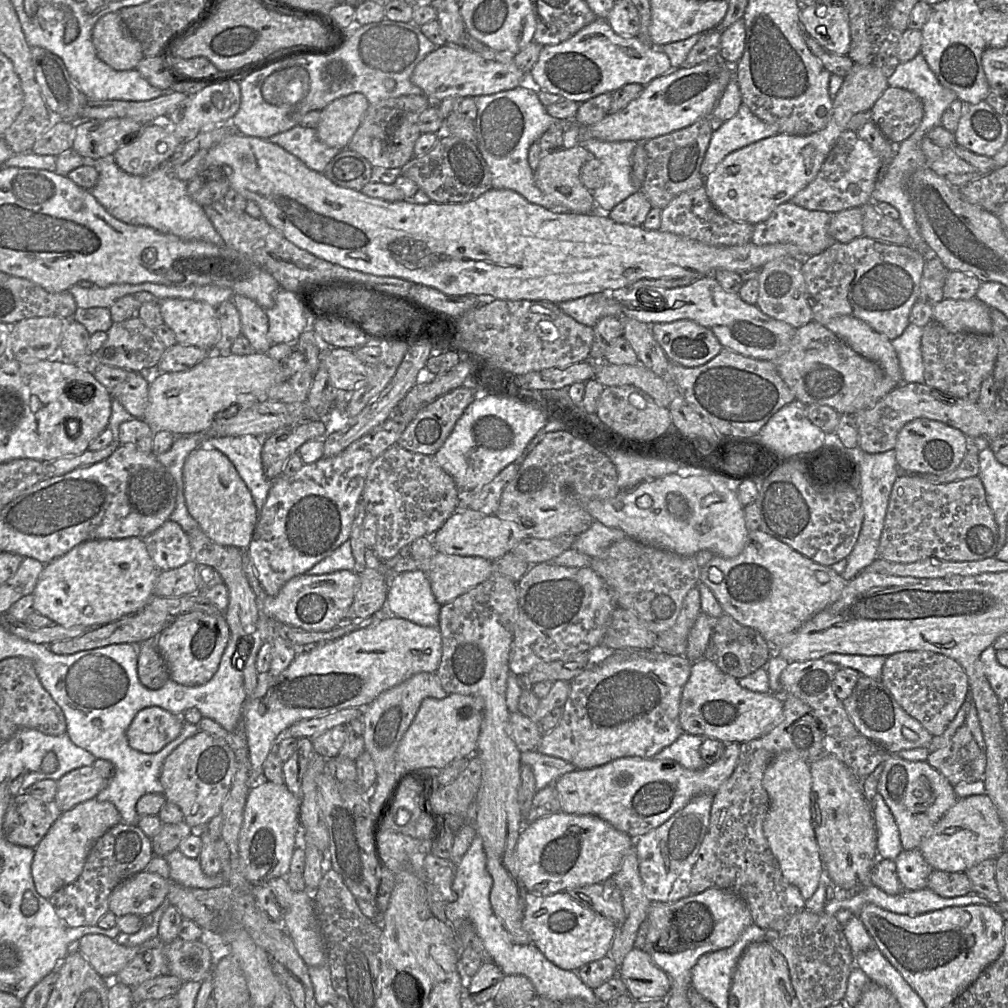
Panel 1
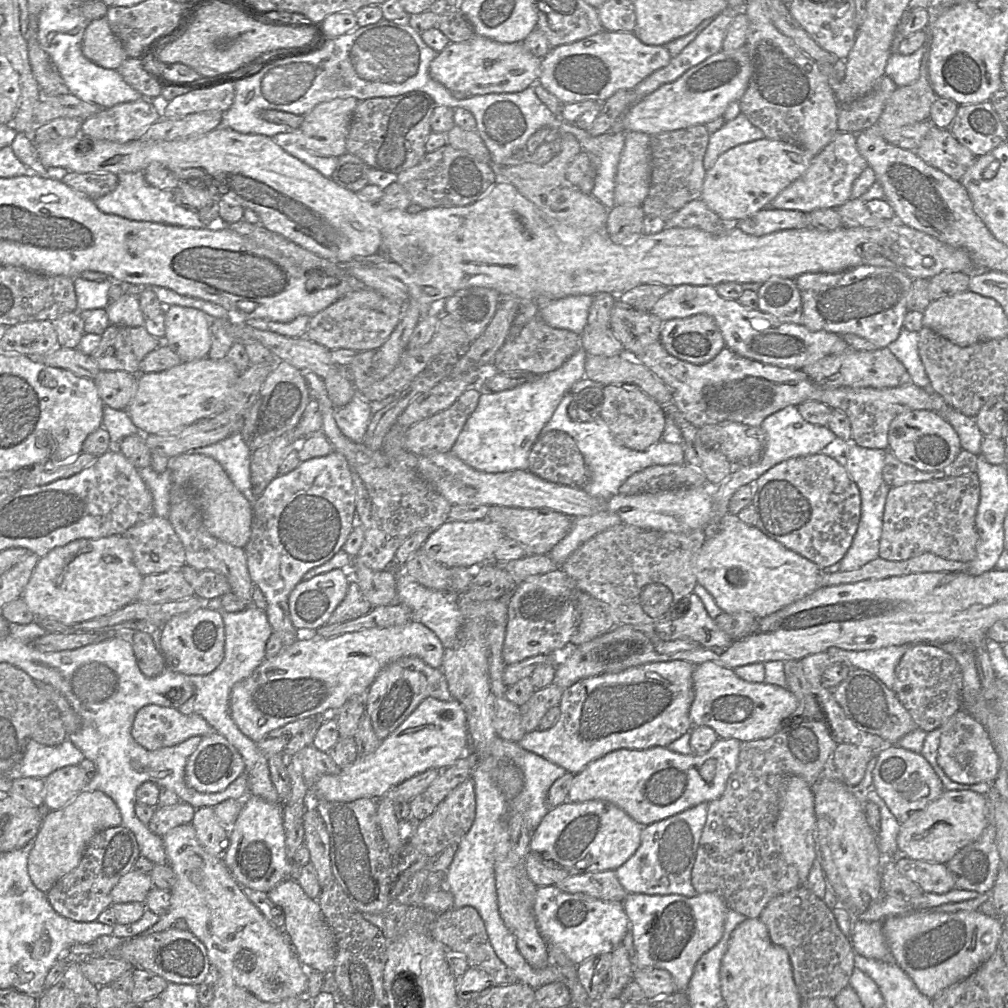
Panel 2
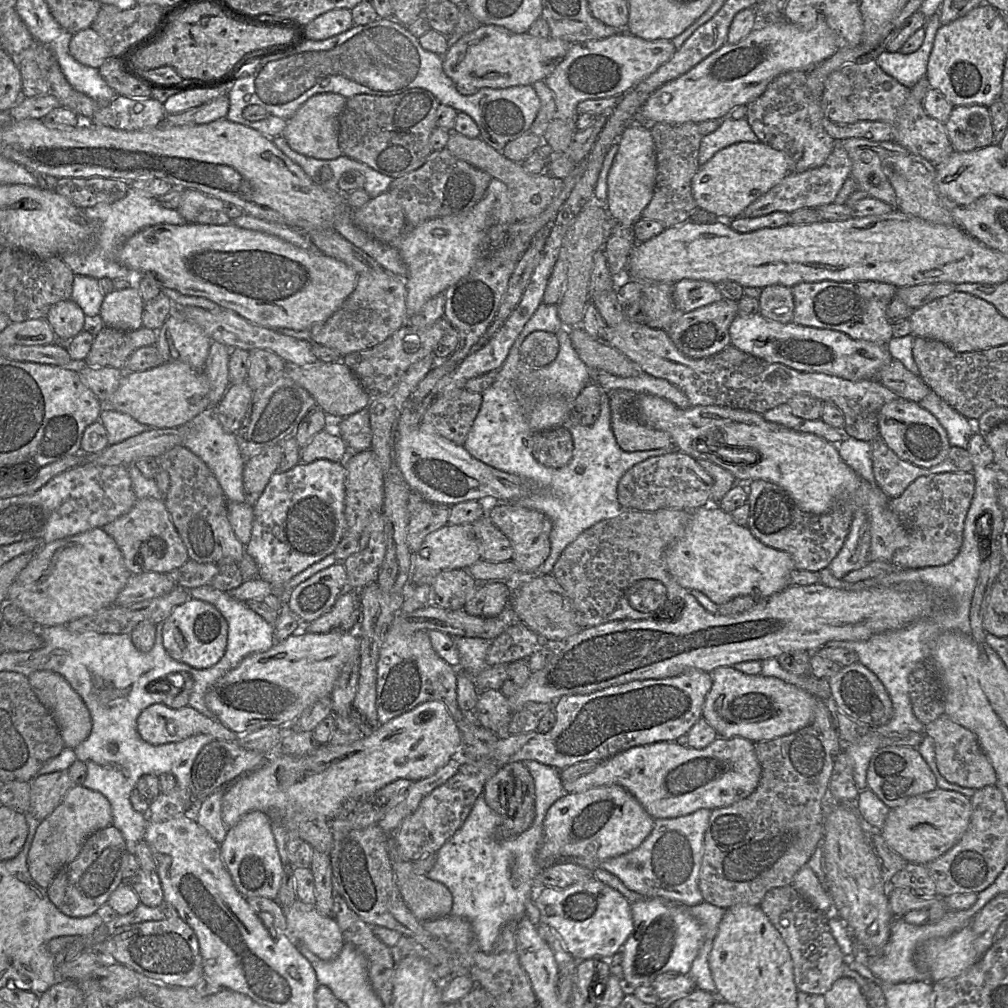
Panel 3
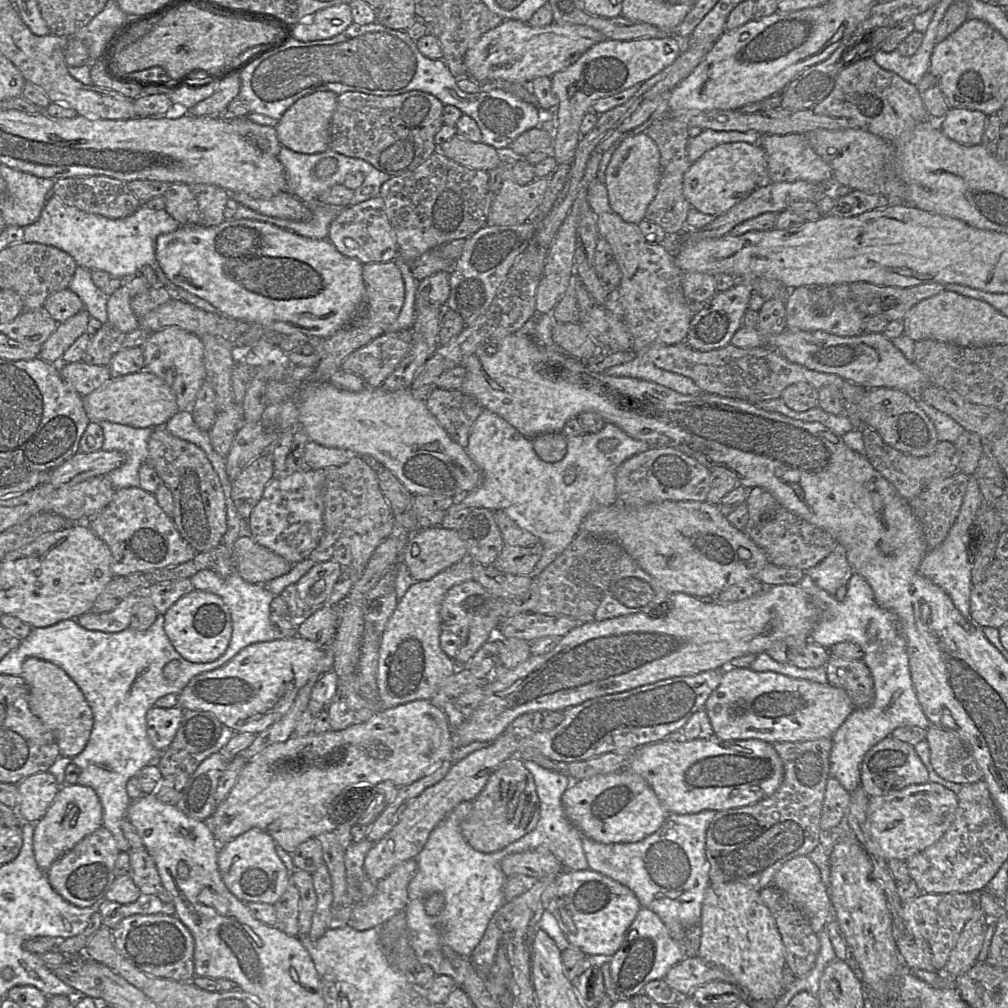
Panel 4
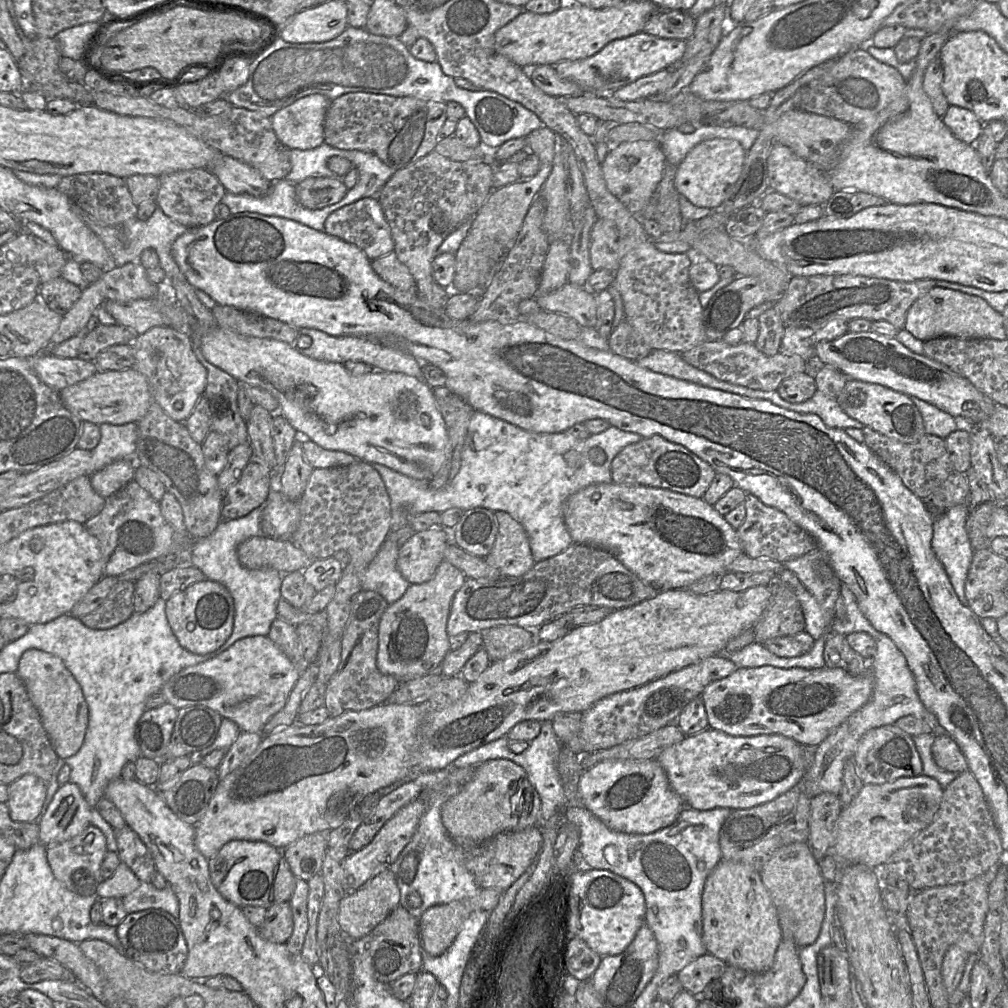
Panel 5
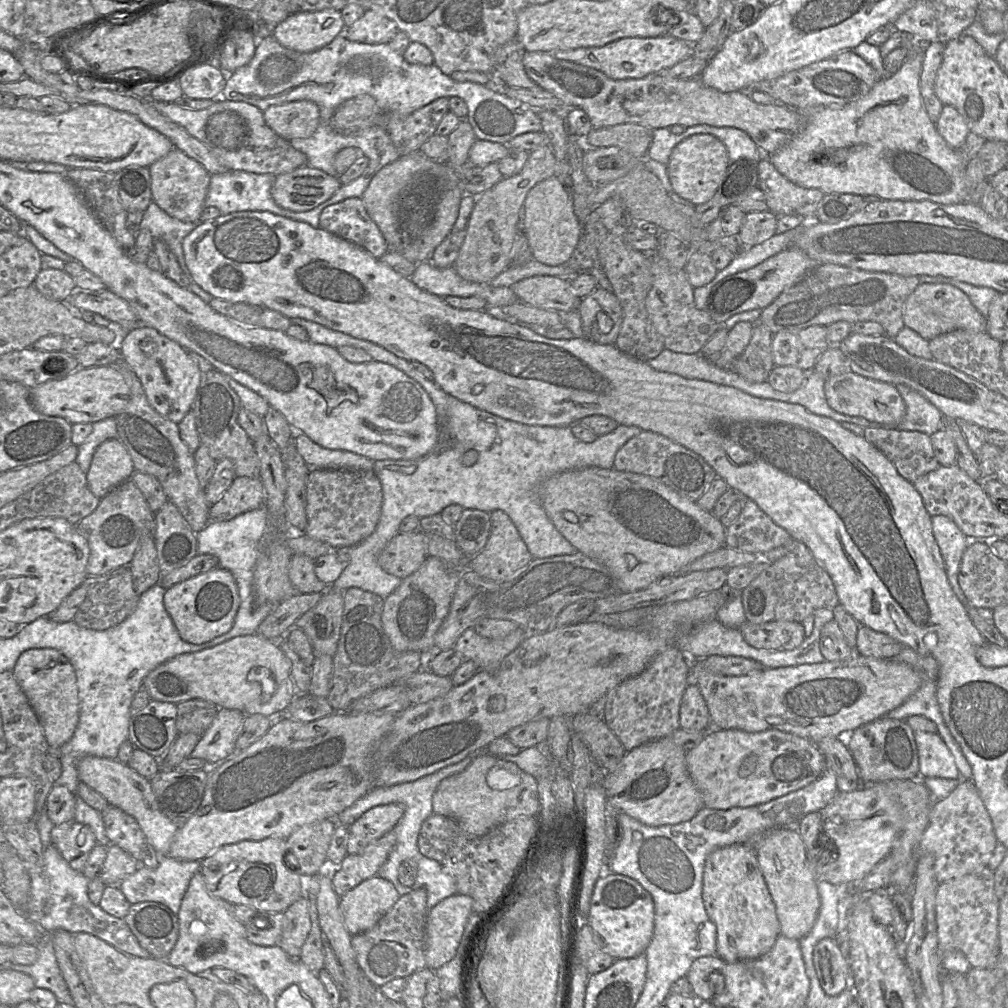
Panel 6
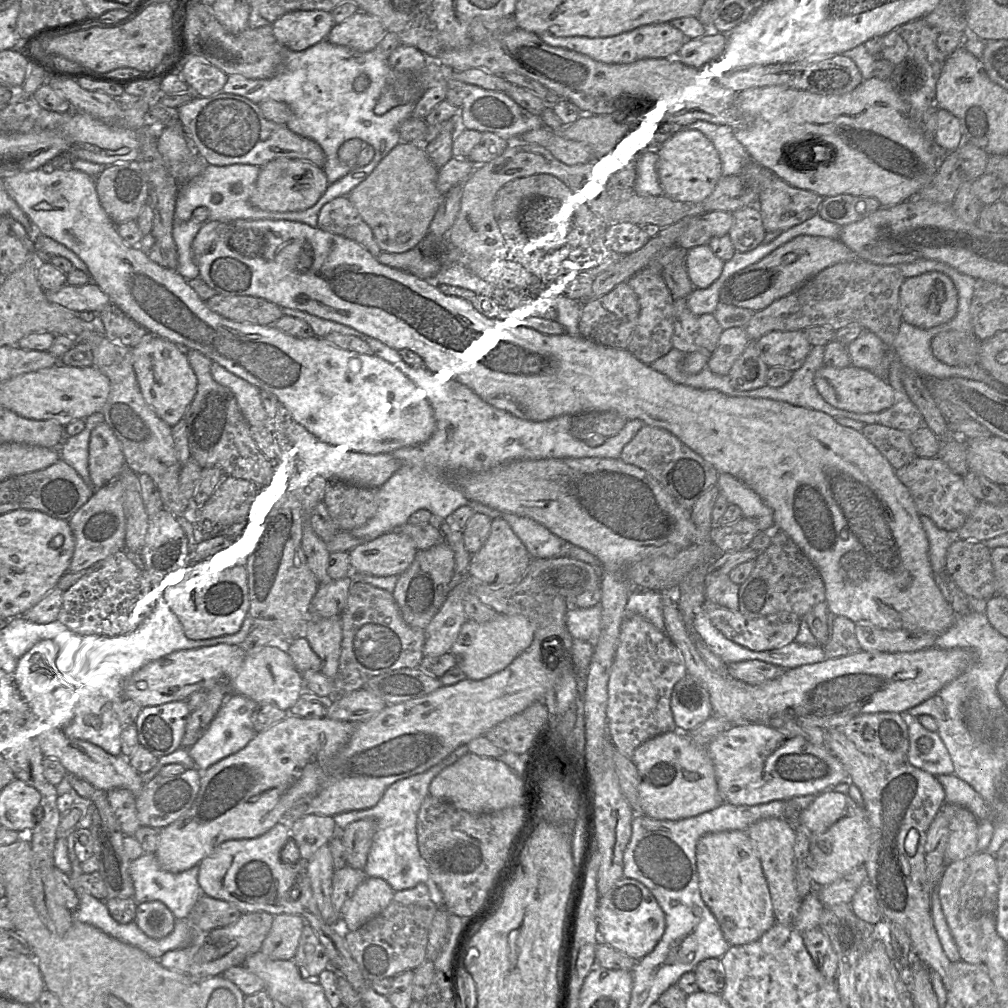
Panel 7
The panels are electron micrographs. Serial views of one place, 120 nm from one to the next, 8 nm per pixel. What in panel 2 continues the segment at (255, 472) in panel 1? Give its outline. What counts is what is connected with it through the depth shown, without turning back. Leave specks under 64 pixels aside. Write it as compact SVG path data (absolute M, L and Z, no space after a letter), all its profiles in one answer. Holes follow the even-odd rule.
M240 432L190 452L206 455L216 460L244 497L252 505L256 502L257 497L252 493L250 481L252 450L246 445Z

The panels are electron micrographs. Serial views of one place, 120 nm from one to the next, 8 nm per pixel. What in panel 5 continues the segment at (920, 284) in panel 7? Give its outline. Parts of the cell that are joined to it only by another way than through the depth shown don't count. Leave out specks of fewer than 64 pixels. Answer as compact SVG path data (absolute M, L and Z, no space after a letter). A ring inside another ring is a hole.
M941 287L930 289L911 305L906 313L903 328L923 342L943 336L964 339L1007 339L1002 315L984 299Z

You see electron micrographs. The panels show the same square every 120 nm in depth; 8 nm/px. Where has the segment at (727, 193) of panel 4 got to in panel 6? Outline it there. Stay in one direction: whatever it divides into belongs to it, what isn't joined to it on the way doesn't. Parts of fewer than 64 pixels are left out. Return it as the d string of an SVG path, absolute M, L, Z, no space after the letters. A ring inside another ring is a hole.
M695 134L673 148L667 164L668 176L673 191L697 206L713 197L730 164L727 149L718 138L710 134Z

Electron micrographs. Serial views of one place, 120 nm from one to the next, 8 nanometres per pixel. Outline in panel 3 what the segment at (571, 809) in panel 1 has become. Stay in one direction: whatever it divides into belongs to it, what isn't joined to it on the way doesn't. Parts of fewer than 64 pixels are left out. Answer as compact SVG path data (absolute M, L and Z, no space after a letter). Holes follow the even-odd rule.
M717 737L703 749L681 746L677 742L636 746L601 761L592 772L574 781L563 782L563 785L566 793L581 793L600 786L621 786L638 800L652 818L657 820L685 816L701 808L714 810L729 806L752 794L759 784L760 777L761 766L754 750L754 743L741 737Z

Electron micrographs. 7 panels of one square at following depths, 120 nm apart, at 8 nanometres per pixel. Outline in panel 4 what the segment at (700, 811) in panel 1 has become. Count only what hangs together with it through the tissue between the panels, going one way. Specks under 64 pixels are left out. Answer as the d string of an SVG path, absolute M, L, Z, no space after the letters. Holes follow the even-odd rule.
M716 811L668 813L662 826L635 843L603 844L582 837L589 869L628 887L641 907L658 915L670 937L683 944L686 932L700 923L702 902L709 885L706 833Z

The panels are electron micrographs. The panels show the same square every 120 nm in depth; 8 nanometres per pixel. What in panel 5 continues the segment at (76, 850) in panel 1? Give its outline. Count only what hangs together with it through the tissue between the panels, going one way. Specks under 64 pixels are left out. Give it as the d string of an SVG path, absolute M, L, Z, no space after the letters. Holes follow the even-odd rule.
M71 782L60 785L46 812L38 821L40 843L48 846L79 835L90 824L90 806L79 787Z

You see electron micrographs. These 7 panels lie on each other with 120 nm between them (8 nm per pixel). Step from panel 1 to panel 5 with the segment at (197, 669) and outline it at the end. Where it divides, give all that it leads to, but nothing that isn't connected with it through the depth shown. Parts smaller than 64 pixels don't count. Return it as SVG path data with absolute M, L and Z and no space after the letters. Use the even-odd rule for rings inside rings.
M204 579L174 593L166 601L165 614L181 647L193 654L204 655L221 647L231 635L234 602L223 585Z

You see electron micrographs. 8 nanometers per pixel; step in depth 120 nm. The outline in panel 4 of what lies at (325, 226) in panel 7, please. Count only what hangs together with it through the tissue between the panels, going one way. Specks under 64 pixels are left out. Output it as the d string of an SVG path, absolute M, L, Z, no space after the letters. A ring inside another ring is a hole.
M379 196L345 207L331 222L327 239L340 253L362 264L389 262L395 260L398 253L396 236L387 217L384 201Z

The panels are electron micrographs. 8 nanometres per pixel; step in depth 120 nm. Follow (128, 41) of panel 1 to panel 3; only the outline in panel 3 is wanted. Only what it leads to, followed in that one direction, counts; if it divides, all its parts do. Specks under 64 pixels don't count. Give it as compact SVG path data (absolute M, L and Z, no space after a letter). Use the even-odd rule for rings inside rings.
M92 27L73 35L69 44L69 51L79 63L97 69L107 58L112 56L109 46Z

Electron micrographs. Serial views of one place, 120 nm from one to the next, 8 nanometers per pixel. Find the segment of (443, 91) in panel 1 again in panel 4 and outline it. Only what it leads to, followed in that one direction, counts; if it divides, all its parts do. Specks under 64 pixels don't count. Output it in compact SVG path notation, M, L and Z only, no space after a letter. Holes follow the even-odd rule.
M504 20L484 33L466 52L464 65L467 77L483 85L503 80L531 83L537 77L552 77L574 64L589 48L605 40L604 35L586 25L556 24L532 27L517 20Z

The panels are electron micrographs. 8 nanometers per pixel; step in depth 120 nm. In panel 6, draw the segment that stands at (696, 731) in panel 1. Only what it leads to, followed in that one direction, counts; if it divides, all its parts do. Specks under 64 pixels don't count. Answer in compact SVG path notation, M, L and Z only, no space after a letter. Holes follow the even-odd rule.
M857 653L845 661L767 668L743 676L716 675L694 665L693 669L694 683L705 699L714 728L749 733L779 730L811 742L827 737L845 739L845 734L903 704L922 682L909 664Z

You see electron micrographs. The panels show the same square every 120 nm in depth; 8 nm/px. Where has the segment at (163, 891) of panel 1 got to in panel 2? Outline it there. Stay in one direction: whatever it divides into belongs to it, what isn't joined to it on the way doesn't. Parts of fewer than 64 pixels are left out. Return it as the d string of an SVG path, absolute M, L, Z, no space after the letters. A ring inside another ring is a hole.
M131 870L124 874L111 891L113 903L144 903L153 883L149 874L138 873Z

